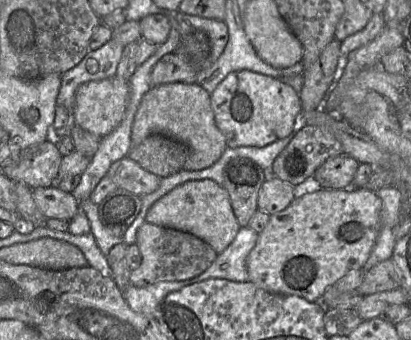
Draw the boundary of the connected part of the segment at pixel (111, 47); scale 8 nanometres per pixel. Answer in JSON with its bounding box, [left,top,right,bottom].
[58,39,123,112]

